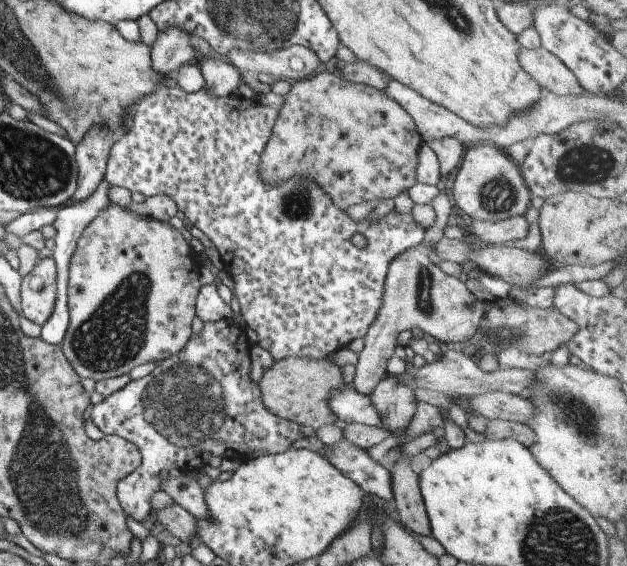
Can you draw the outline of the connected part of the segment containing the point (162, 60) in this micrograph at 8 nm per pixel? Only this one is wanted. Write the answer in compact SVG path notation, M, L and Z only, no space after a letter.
M167 28L165 31L158 31L156 40L150 45L150 66L161 78L175 75L175 71L183 64L193 62L195 52L194 41L179 28Z

